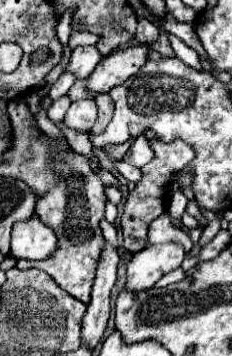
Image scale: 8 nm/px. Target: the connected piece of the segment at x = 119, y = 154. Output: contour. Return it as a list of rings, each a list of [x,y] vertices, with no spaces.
[[[136,138],[130,139],[128,142],[117,145],[106,145],[103,149],[107,155],[114,161],[120,161],[123,159],[125,153],[129,147],[134,143]]]

